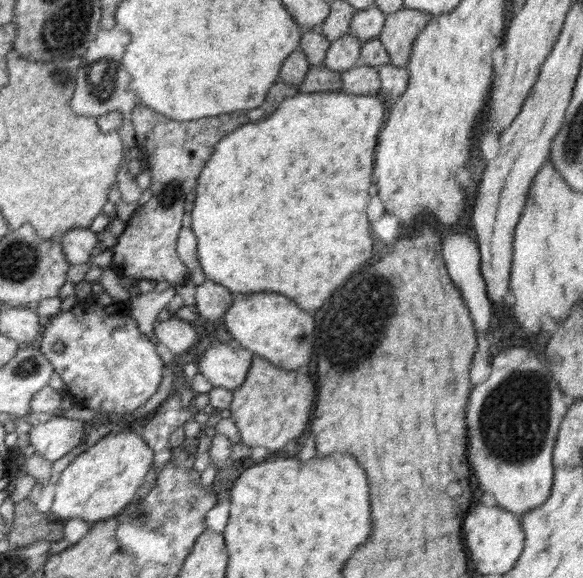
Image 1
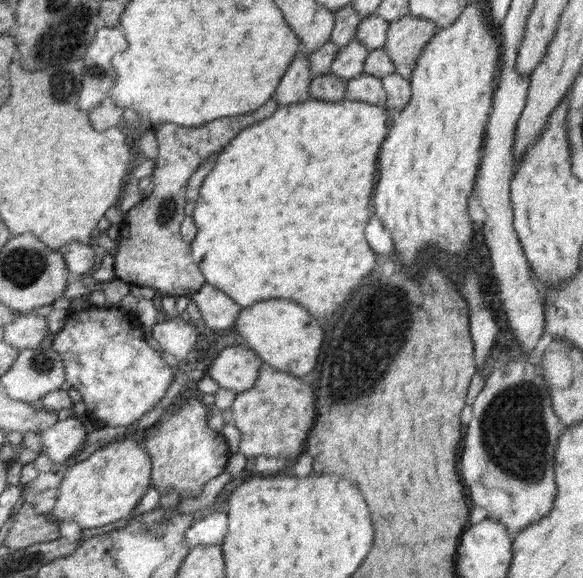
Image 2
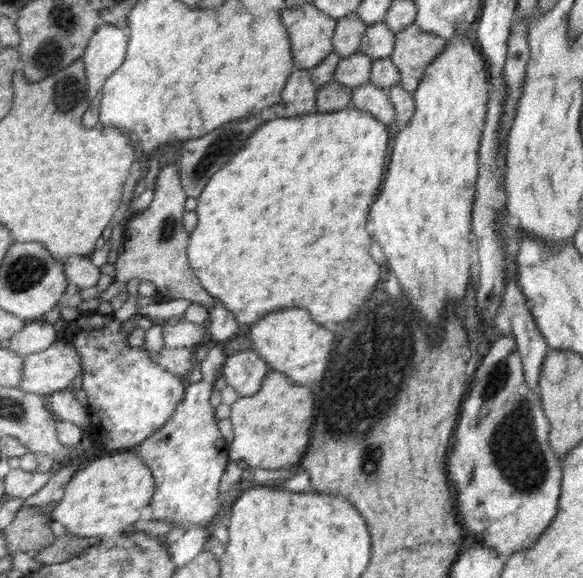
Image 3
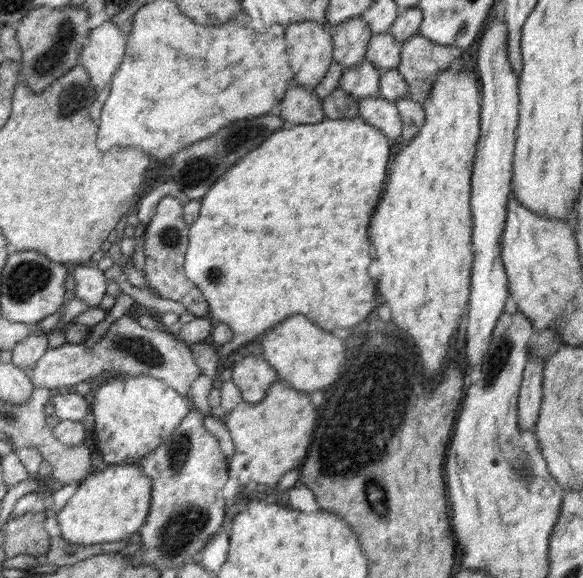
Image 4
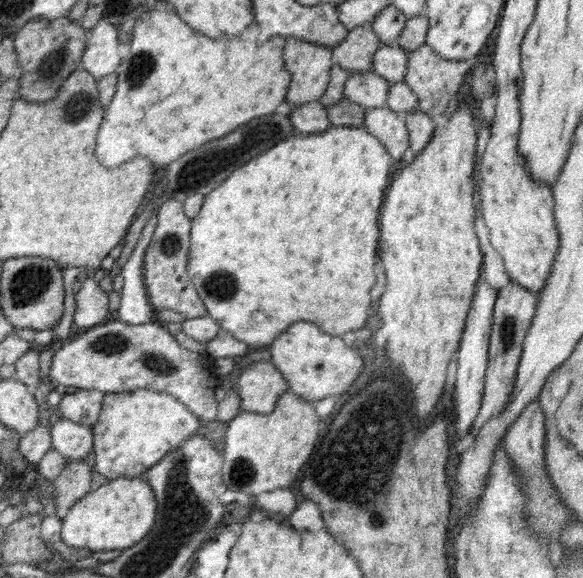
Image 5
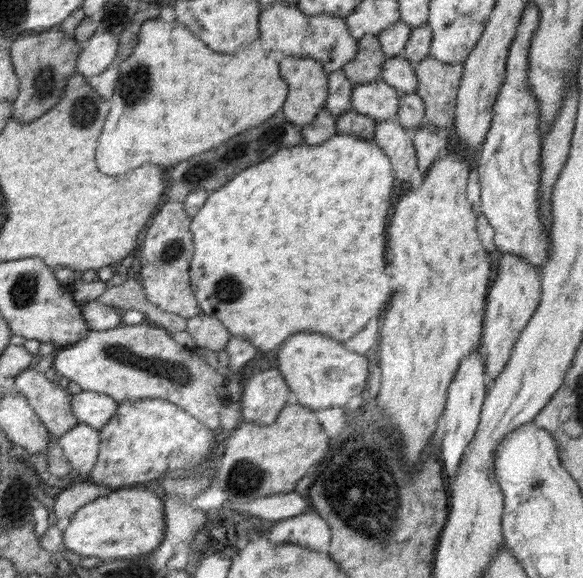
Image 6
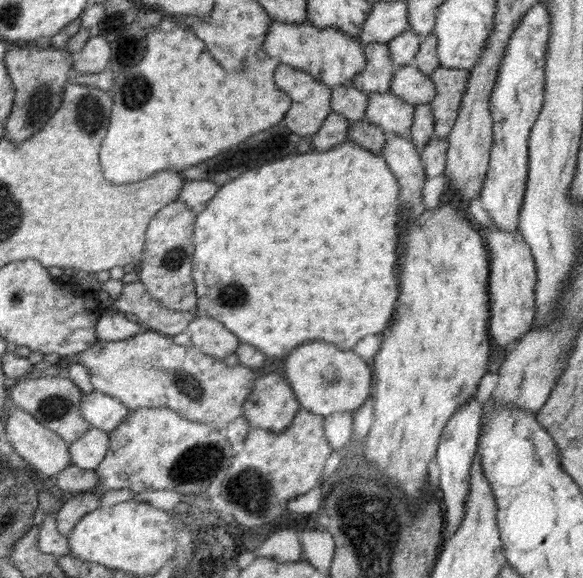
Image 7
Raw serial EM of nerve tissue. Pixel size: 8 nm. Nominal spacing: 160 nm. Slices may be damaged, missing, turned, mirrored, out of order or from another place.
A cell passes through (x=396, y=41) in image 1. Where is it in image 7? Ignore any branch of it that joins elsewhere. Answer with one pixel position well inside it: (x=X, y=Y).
(x=451, y=84)

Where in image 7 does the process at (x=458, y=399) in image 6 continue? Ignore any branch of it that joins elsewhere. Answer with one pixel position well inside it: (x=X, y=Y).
(x=460, y=440)

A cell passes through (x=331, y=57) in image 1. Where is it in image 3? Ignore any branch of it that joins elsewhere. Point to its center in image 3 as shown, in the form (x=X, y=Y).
(x=355, y=71)

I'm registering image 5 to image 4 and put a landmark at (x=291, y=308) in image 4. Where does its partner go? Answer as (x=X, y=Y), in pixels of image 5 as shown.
(x=291, y=308)

